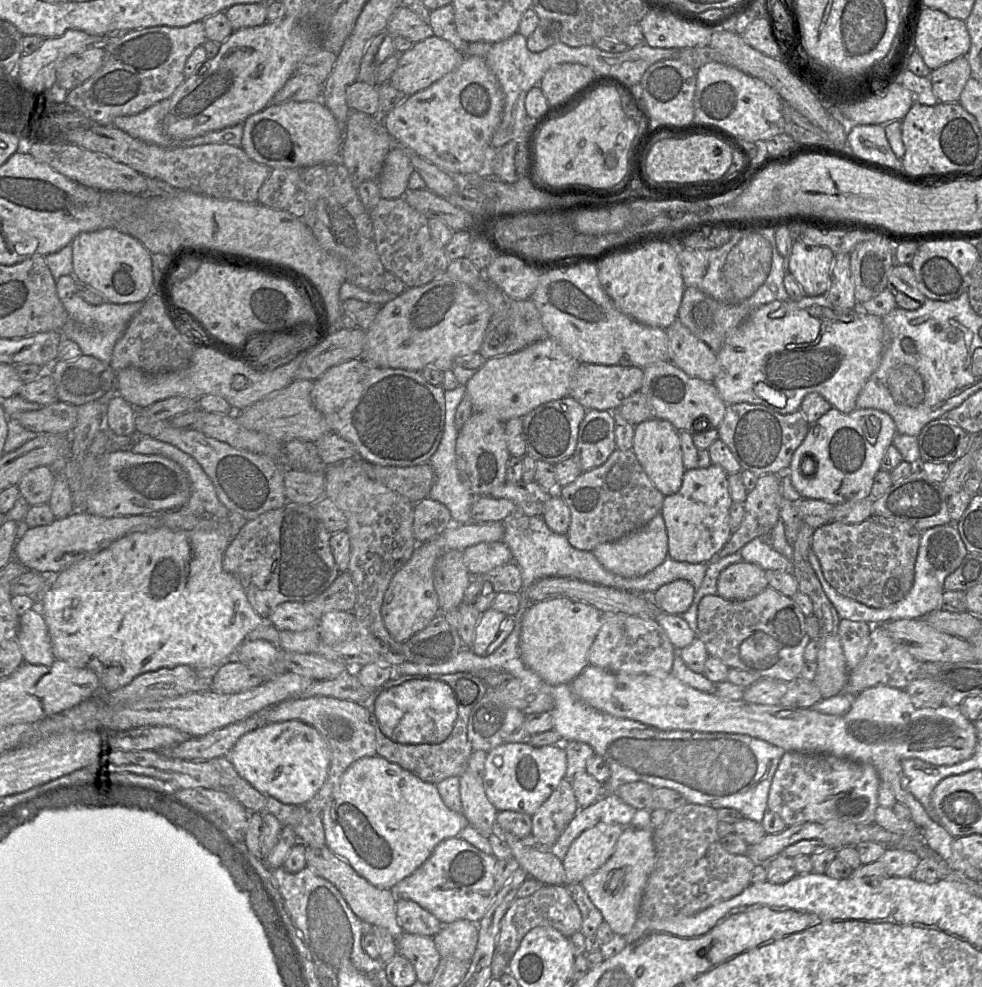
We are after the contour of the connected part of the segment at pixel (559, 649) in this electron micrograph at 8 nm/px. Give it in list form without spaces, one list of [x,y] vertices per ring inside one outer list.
[[[567,597],[530,603],[521,621],[520,657],[549,685],[569,684],[588,665],[587,654],[601,627],[601,611]]]

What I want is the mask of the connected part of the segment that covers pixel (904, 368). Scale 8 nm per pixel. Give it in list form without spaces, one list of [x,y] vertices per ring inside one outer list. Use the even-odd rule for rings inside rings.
[[[902,364],[890,369],[887,387],[895,402],[916,407],[925,398],[925,387],[920,373],[912,366]]]

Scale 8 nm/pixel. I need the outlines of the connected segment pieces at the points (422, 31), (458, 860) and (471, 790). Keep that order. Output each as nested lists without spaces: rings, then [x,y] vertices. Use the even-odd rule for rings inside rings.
[[[406,4],[400,5],[394,11],[388,21],[386,31],[391,35],[403,36],[413,43],[433,35],[430,24],[424,22]]]
[[[452,837],[440,842],[429,858],[411,875],[394,885],[397,898],[416,902],[433,914],[440,923],[449,924],[465,919],[479,923],[497,894],[495,866],[497,859],[469,842]]]
[[[467,770],[459,776],[462,814],[469,825],[481,835],[488,837],[492,834],[496,823],[496,808],[489,802],[482,780],[476,779]]]

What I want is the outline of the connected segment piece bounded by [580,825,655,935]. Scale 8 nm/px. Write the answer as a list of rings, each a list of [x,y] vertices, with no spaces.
[[[626,826],[611,857],[580,883],[615,934],[628,934],[637,920],[646,884],[655,868],[653,832]]]

